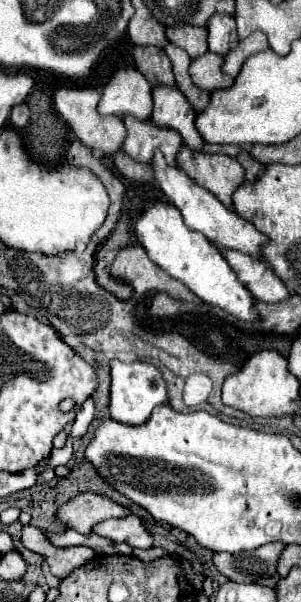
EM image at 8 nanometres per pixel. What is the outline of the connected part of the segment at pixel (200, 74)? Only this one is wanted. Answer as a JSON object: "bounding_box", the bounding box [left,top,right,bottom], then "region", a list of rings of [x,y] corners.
{"bounding_box":[188,50,234,92],"region":[[[210,50],[206,54],[202,54],[202,58],[194,58],[190,62],[188,72],[192,76],[192,82],[196,86],[204,88],[206,92],[212,92],[212,90],[218,90],[218,88],[228,88],[234,82],[222,70],[222,56],[212,54]]]}

